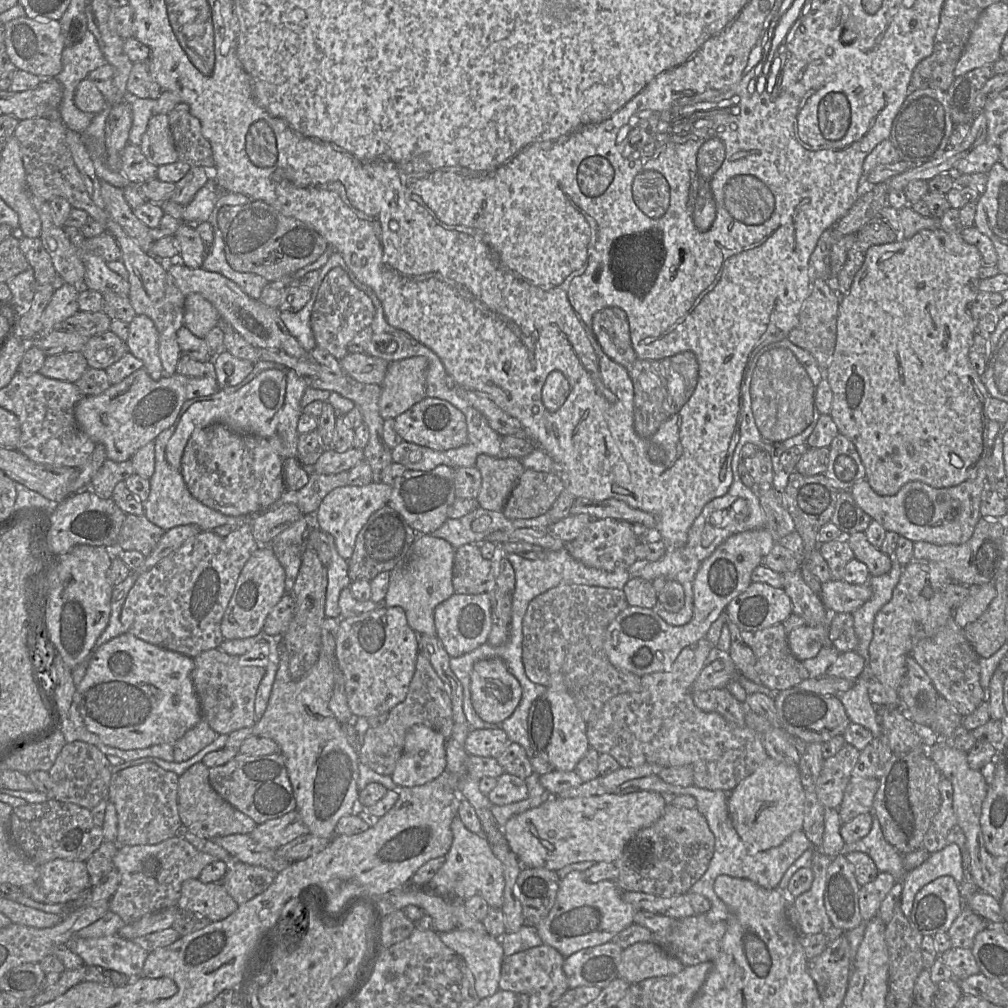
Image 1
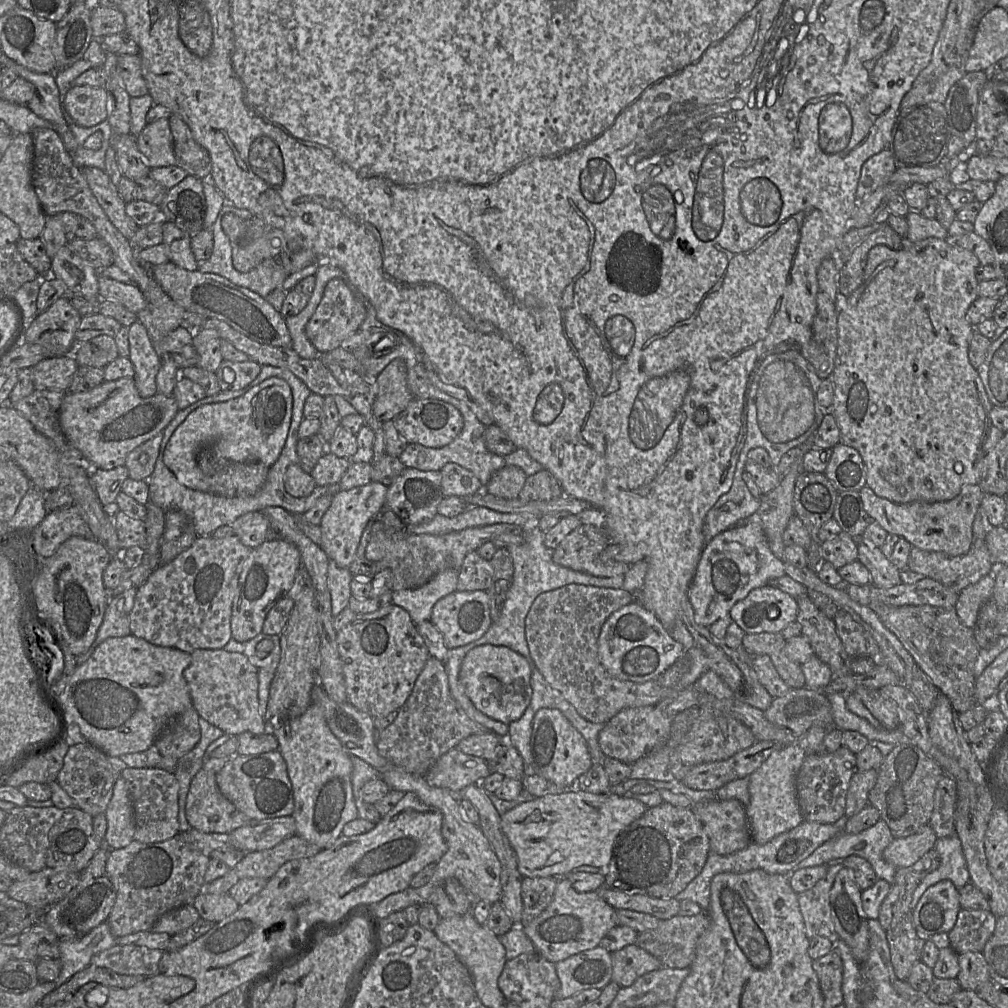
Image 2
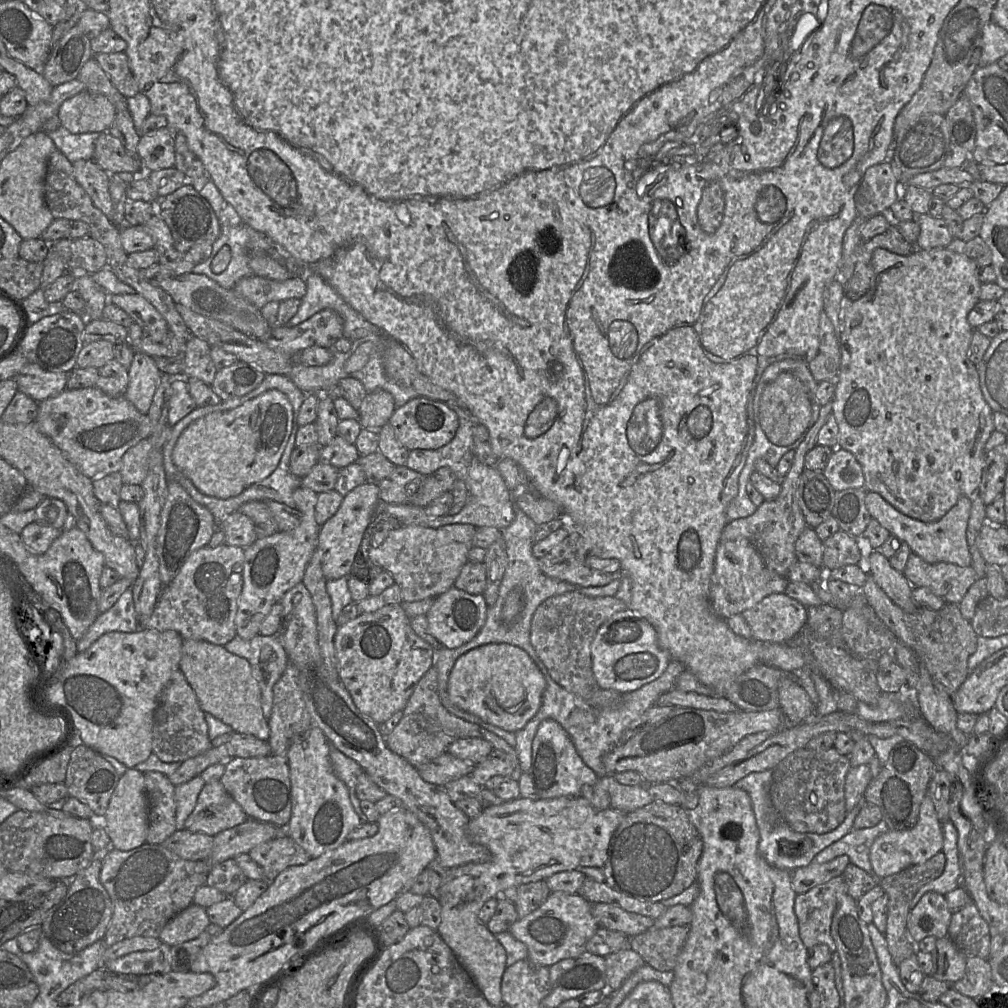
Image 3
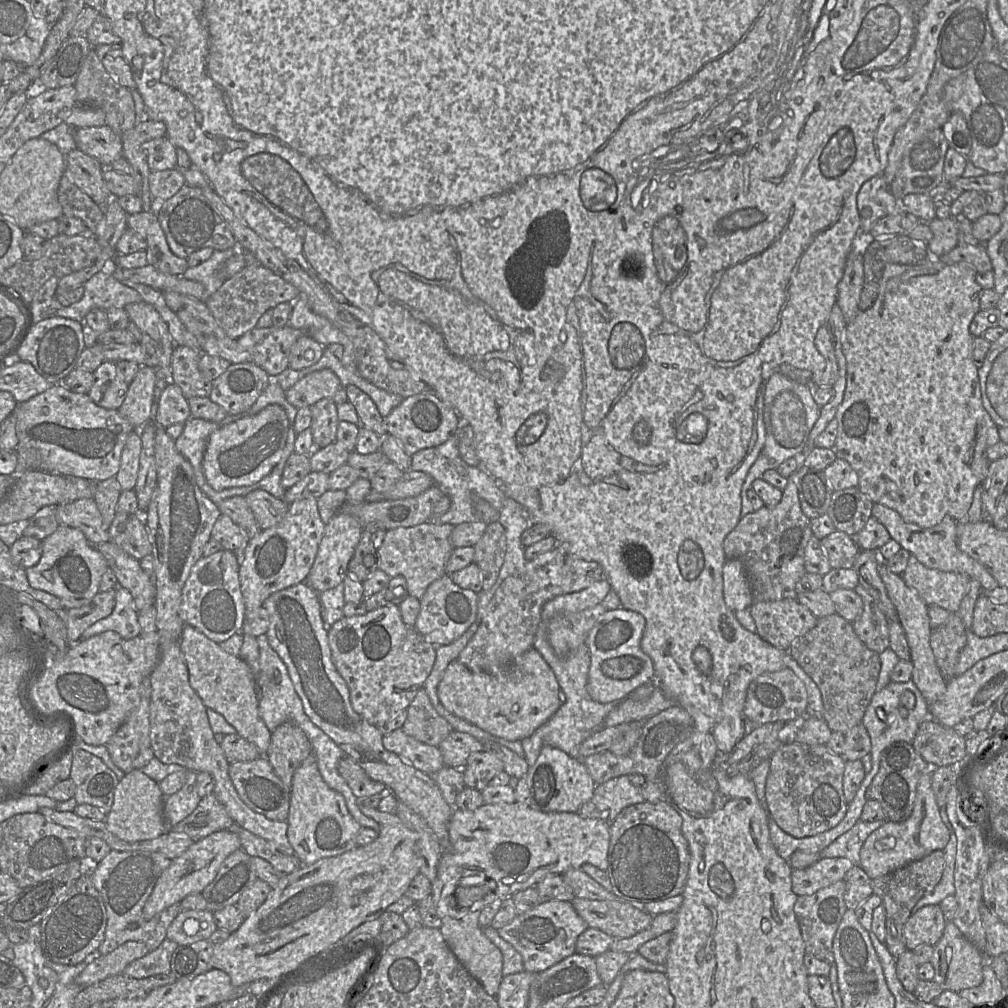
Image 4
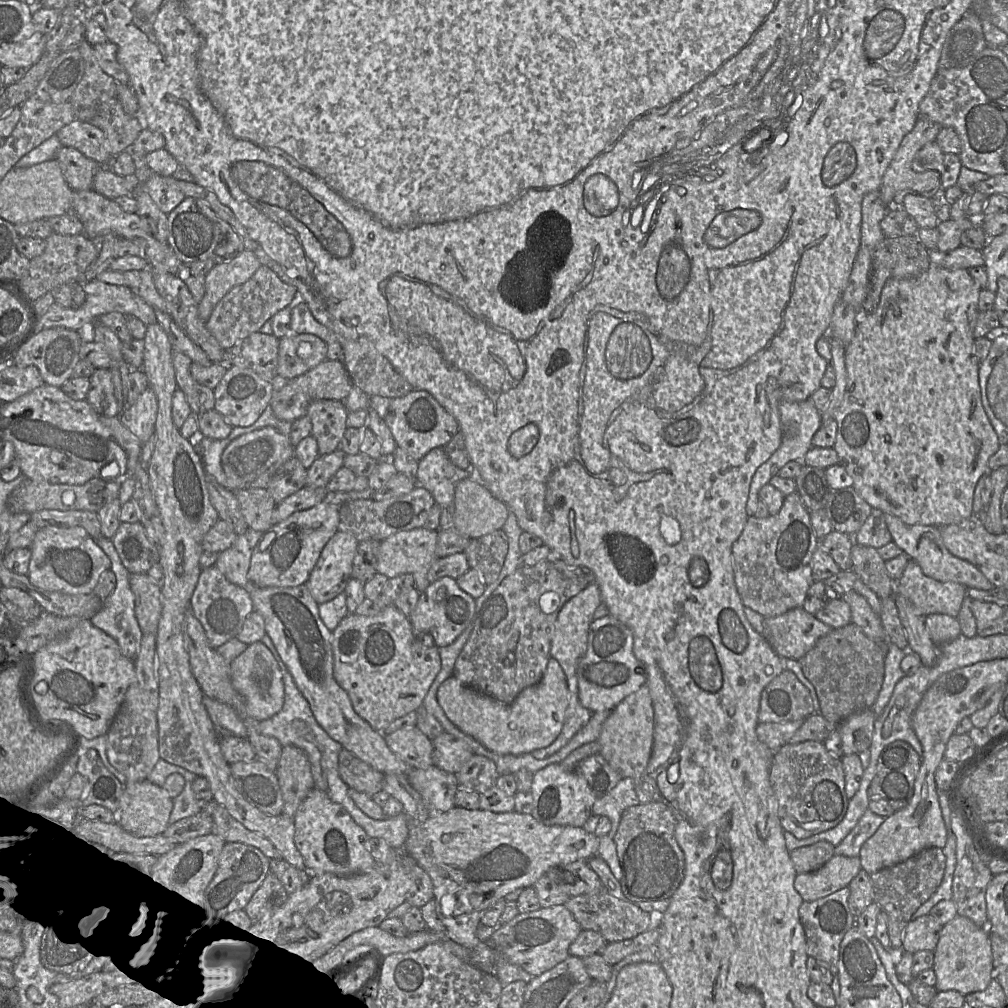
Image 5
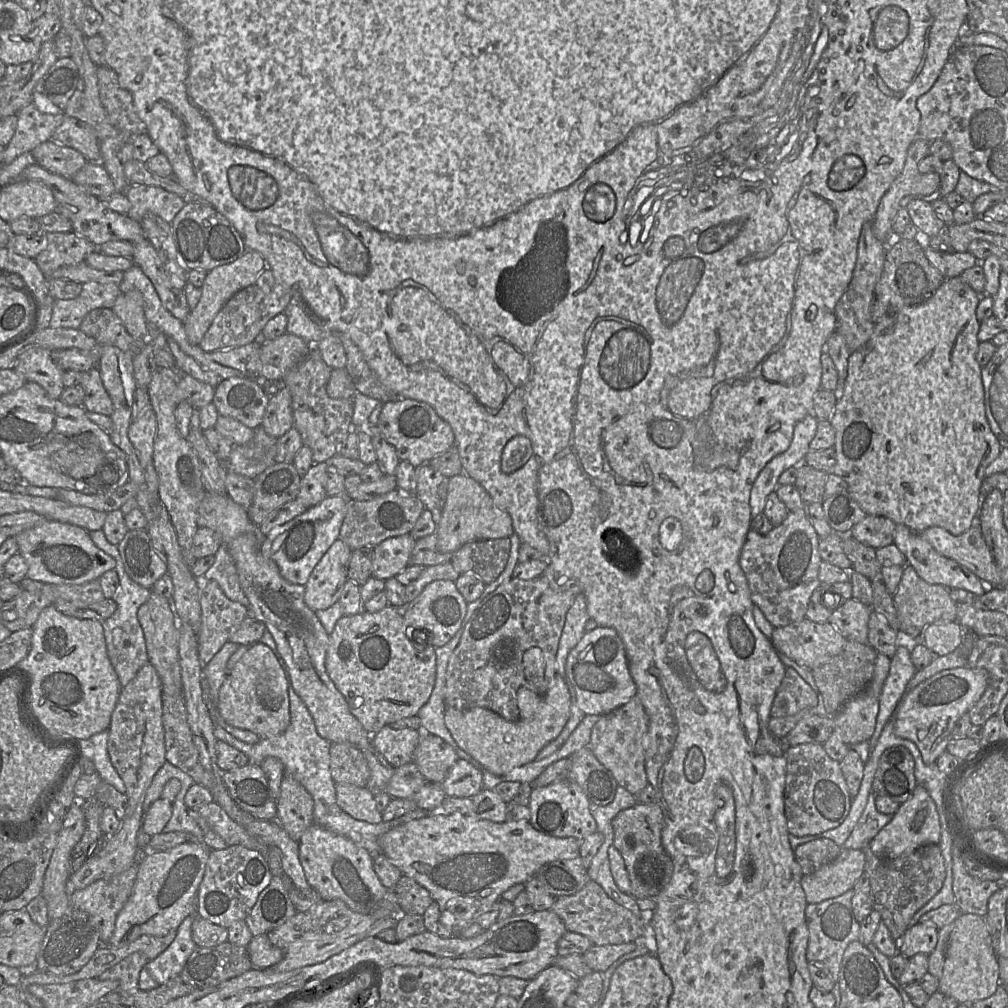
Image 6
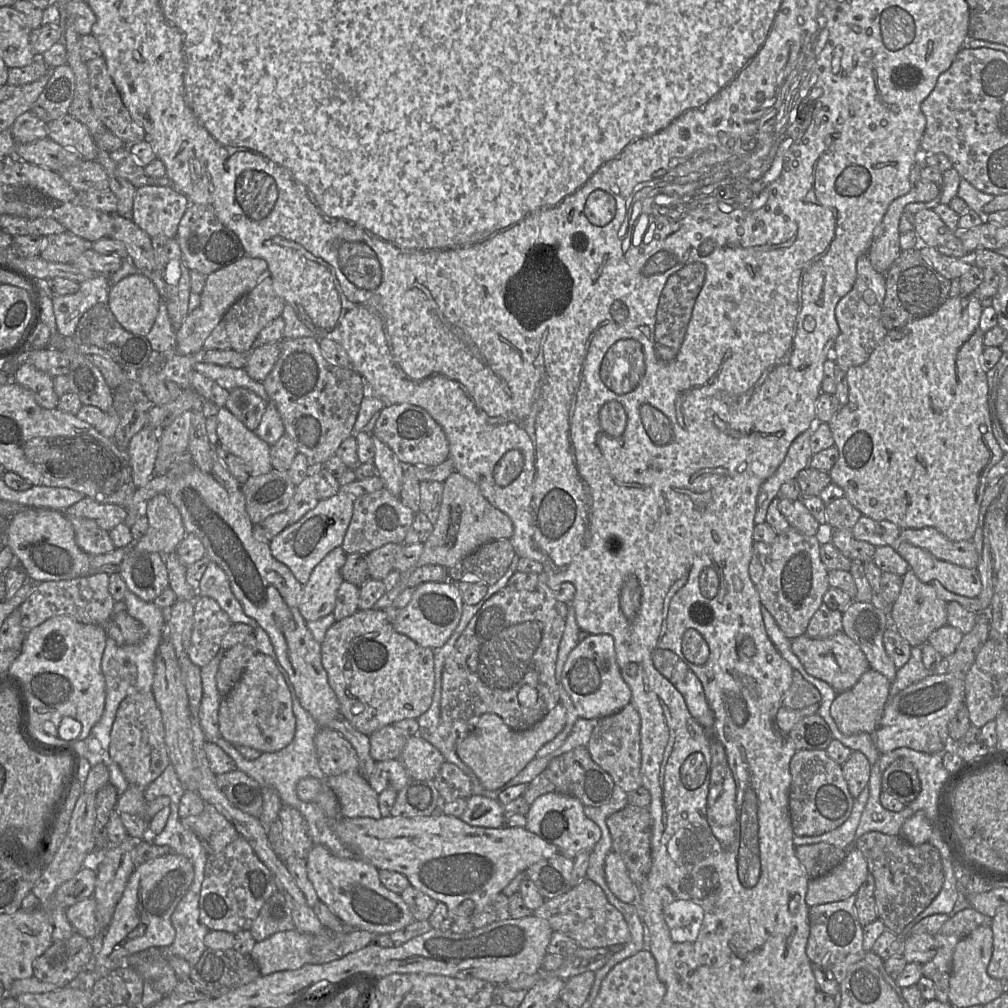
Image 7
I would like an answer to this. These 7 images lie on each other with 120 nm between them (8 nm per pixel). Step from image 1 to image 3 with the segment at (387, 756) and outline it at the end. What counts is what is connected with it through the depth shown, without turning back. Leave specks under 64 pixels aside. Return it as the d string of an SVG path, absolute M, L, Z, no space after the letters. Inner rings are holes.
M434 666L418 682L402 715L401 721L392 733L385 738L385 742L390 751L402 757L414 767L428 763L444 754L449 745L456 740L479 738L488 741L494 749L501 750L509 755L518 768L517 753L506 741L479 725L451 714L443 706L438 692L438 673Z

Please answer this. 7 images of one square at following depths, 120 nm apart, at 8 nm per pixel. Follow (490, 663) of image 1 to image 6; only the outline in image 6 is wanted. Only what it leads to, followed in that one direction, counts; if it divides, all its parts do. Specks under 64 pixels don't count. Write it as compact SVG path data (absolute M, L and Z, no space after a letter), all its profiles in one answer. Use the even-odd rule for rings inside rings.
M556 673L553 685L546 694L540 695L521 687L517 693L517 701L520 715L516 722L507 721L499 714L486 708L457 710L447 707L445 710L446 726L458 747L472 756L484 769L497 776L506 775L514 768L534 761L538 753L560 735L570 718L571 695L568 683L566 678L558 673Z

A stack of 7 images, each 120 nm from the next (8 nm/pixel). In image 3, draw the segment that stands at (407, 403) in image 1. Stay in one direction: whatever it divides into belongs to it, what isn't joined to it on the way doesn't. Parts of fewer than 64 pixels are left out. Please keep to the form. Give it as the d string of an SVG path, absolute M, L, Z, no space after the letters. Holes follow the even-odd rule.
M382 389L367 393L358 409L362 428L379 430L396 409L393 396Z

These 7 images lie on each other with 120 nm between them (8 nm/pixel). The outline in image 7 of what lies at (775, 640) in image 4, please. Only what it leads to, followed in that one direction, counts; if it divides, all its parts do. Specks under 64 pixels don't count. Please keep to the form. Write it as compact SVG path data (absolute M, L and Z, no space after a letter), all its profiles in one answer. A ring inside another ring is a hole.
M843 631L824 639L812 639L803 634L790 640L792 651L806 672L829 684L837 694L851 689L860 677L870 669L865 654Z

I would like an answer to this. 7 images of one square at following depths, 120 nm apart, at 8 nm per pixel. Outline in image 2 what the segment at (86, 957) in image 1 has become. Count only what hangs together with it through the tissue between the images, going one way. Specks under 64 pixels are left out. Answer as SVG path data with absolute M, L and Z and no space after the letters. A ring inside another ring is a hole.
M119 945L104 950L91 959L91 964L118 974L151 977L159 974L164 951L145 946Z

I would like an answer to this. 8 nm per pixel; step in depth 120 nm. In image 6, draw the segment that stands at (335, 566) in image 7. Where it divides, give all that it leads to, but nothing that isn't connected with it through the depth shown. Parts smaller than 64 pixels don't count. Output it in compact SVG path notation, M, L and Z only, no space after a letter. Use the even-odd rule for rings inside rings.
M336 540L312 570L305 584L305 603L314 612L326 610L337 603L348 580L352 551Z

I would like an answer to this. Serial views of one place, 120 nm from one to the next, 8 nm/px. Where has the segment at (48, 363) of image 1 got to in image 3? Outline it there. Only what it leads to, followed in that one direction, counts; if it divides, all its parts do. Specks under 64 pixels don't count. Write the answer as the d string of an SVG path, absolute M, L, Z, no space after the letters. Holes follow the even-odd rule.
M27 363L12 379L18 391L40 402L67 389L68 374L49 372L37 364Z

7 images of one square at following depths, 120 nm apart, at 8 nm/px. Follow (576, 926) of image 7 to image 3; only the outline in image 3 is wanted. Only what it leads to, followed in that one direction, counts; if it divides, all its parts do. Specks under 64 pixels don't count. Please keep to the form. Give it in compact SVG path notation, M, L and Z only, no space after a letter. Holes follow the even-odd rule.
M593 903L592 915L599 927L620 931L628 937L639 935L654 925L651 917L628 912L613 904Z

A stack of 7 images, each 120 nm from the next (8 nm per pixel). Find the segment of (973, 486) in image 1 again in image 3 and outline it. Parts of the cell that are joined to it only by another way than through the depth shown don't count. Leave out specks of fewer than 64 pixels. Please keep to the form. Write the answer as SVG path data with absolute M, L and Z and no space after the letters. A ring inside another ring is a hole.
M867 492L866 507L871 517L887 529L892 536L906 543L911 551L930 564L951 563L961 567L971 566L972 558L967 541L967 526L971 513L972 498L961 496L940 520L930 523L904 515L889 504L881 495Z

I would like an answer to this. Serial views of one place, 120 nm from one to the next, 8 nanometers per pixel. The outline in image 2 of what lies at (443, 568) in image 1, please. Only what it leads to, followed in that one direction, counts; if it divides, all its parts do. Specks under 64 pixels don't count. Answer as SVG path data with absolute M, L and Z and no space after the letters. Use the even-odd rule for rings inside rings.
M448 569L422 587L392 591L392 604L406 610L416 625L430 621L435 604L457 591L458 573Z

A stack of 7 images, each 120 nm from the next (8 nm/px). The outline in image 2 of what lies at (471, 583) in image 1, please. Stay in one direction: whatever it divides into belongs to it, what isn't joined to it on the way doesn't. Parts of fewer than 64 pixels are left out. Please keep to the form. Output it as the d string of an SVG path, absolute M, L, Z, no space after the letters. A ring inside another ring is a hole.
M476 551L465 557L458 573L458 592L487 591L493 579L494 570L489 561L481 558Z

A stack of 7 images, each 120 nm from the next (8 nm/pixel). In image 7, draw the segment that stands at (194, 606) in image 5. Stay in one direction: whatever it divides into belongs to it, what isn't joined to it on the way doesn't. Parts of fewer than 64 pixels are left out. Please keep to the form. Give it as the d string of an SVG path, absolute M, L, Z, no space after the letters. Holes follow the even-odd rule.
M199 596L195 600L191 645L188 656L193 664L202 668L221 649L221 641L232 622L228 614L212 598Z

